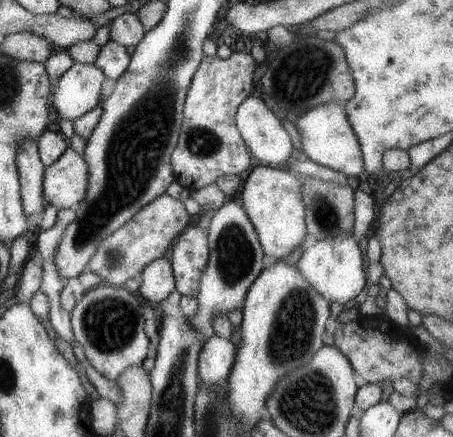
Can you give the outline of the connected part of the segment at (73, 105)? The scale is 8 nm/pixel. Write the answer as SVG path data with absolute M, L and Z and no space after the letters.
M94 64L71 65L67 71L61 73L61 77L55 81L55 85L52 85L51 93L49 93L49 107L55 110L59 120L73 121L99 103L103 80L103 73Z

